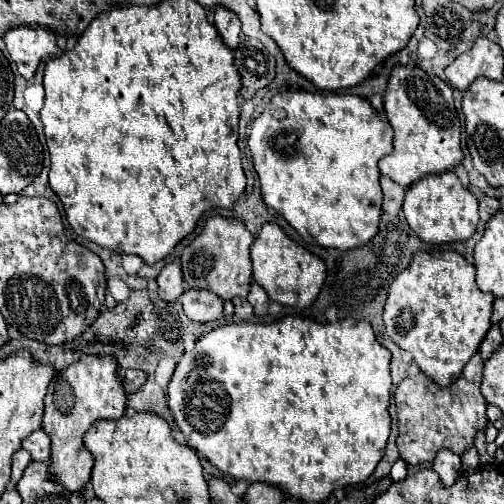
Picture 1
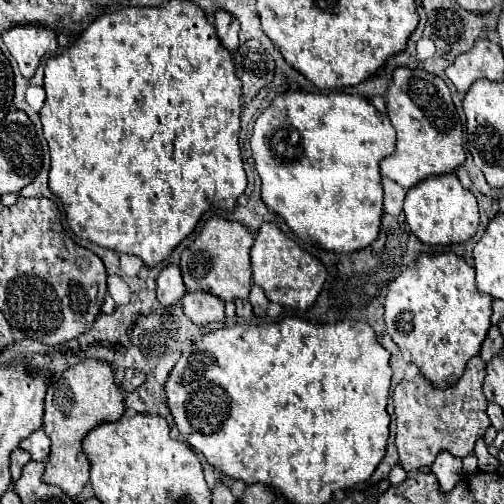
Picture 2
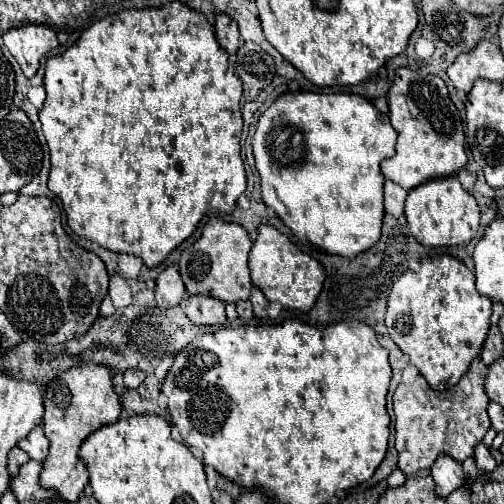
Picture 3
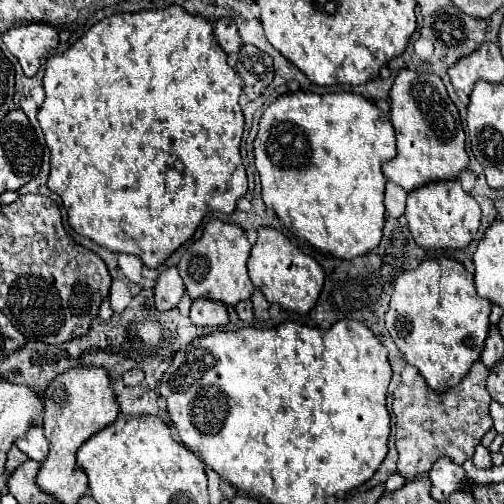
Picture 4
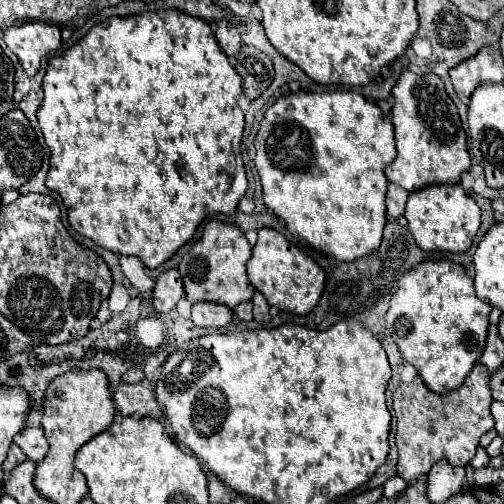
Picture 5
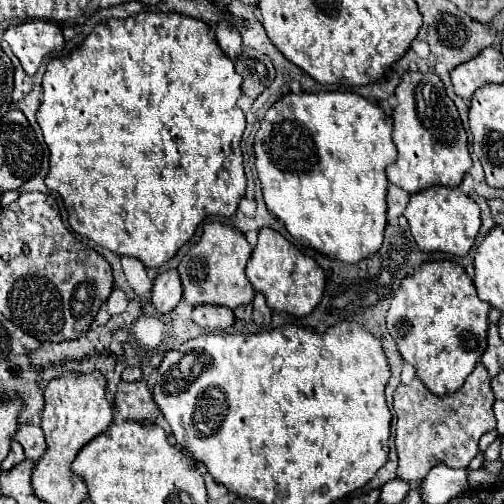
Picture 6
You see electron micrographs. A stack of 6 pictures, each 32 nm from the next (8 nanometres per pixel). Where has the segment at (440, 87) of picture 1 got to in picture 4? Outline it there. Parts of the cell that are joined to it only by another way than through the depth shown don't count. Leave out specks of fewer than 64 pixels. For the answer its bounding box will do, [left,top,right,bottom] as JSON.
[382,68,468,192]

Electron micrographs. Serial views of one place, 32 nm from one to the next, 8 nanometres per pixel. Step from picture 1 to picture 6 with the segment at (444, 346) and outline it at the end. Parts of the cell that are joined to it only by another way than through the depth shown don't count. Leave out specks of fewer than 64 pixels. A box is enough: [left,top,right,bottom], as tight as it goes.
[386,260,490,394]

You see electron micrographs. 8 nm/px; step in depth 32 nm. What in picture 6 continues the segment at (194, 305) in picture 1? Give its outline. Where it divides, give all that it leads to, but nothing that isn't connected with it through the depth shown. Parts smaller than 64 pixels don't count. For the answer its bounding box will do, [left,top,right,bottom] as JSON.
[192,304,234,330]

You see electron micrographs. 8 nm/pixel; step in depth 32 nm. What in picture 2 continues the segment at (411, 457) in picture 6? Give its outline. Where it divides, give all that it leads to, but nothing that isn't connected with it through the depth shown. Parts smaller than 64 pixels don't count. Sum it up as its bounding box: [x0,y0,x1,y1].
[394,356,490,472]

